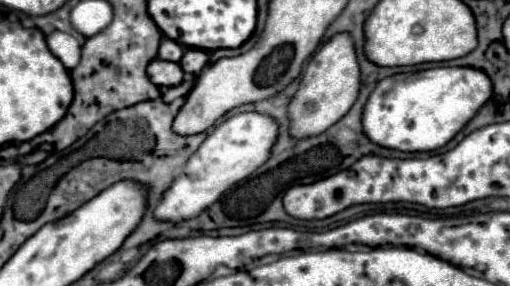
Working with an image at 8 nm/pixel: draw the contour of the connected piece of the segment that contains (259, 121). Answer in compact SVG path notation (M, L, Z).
M238 113L226 119L208 139L198 147L198 151L188 159L182 175L178 175L172 187L164 193L162 203L154 209L160 221L182 221L196 217L200 211L210 207L228 187L246 179L260 165L264 165L278 141L278 121L262 113Z

